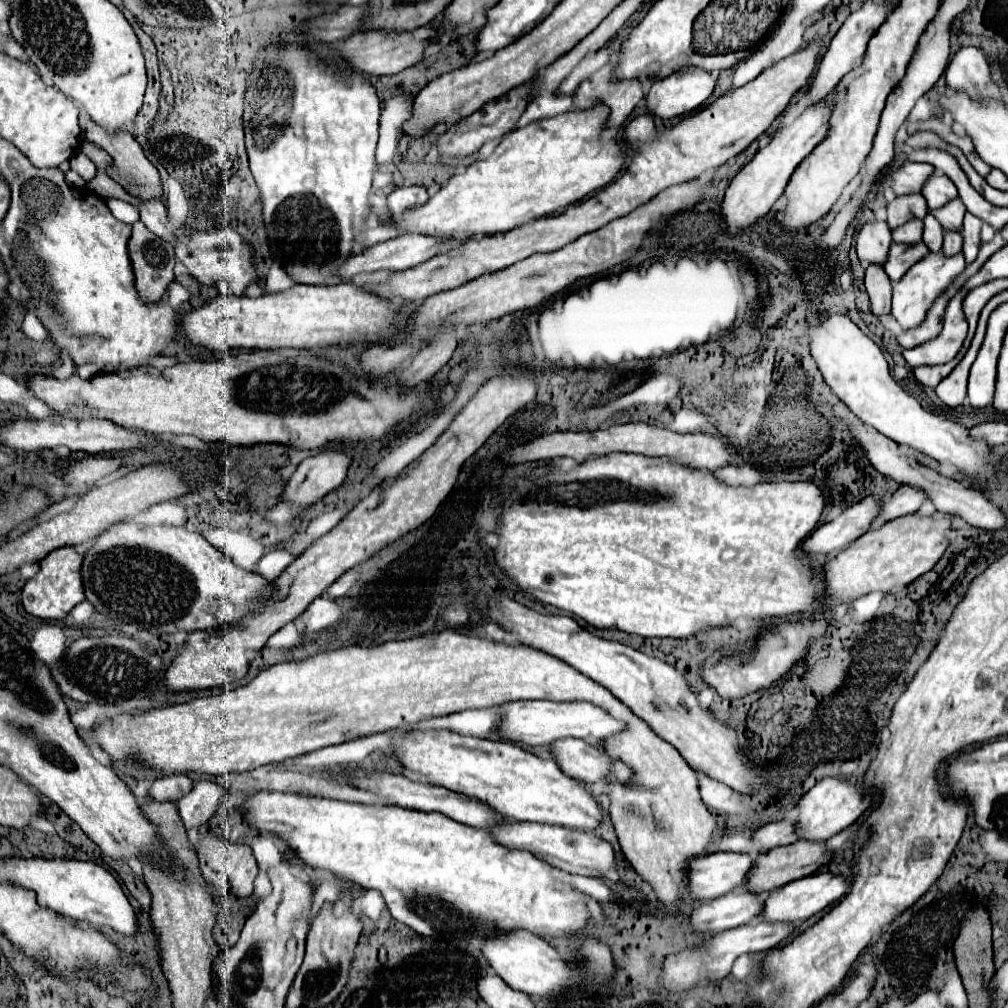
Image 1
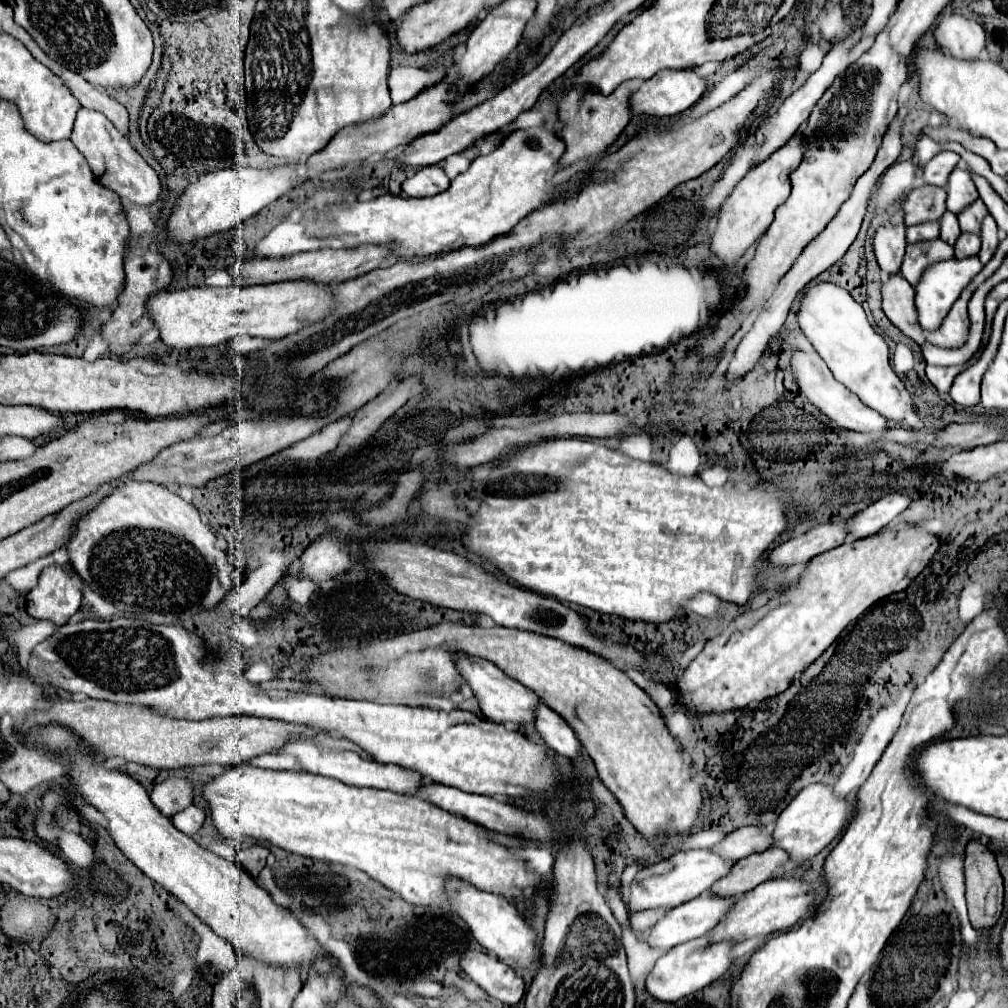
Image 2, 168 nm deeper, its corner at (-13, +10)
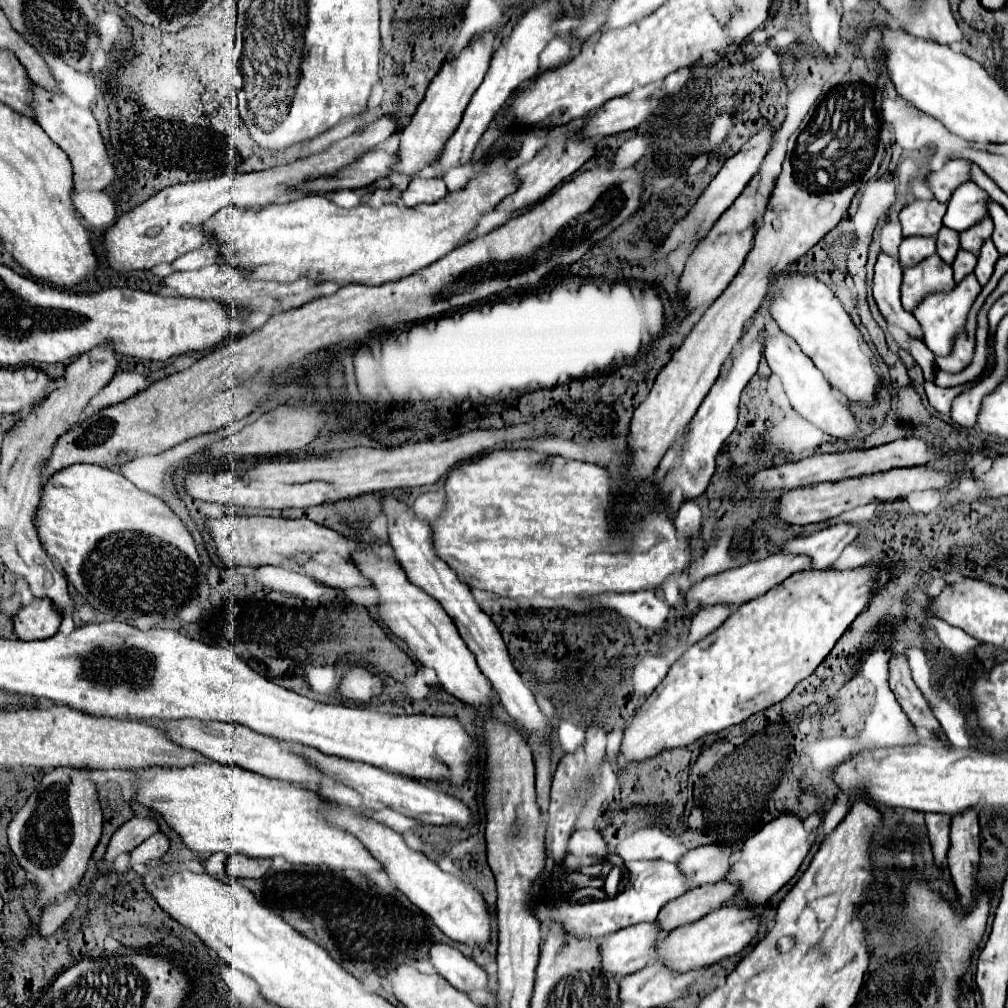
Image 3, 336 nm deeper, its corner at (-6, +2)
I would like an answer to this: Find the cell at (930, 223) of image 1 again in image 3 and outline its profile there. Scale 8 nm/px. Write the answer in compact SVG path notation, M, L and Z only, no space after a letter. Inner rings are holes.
M942 227L936 235L936 247L938 247L938 255L946 261L946 263L952 263L958 249L960 249L960 243L958 243L958 233L954 229L948 229L948 227Z

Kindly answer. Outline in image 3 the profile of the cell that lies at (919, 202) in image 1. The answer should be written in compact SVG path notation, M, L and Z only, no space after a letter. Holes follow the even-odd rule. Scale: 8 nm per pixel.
M916 199L900 211L900 223L904 237L912 235L936 235L942 227L946 205L936 199Z

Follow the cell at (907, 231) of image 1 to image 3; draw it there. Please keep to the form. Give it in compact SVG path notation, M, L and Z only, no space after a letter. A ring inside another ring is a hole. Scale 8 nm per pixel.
M904 237L900 245L900 265L910 267L936 253L934 237Z

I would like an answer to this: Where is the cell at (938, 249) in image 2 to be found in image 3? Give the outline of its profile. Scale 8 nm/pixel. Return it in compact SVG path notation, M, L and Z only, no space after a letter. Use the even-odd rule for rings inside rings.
M930 255L914 267L904 267L902 307L912 311L924 295L932 291L948 291L952 287L952 267L944 263L940 255Z

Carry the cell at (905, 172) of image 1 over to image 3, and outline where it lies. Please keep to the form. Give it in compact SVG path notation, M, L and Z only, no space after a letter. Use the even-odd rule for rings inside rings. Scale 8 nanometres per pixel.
M952 159L940 171L930 173L926 177L926 183L928 183L930 191L934 193L934 197L940 203L946 203L950 199L956 185L970 179L970 165L972 163L968 163L966 159Z

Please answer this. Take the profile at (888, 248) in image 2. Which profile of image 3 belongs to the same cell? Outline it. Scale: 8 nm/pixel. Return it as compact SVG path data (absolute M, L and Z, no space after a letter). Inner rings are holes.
M880 253L876 261L874 287L872 287L878 309L886 321L892 321L900 329L904 329L908 335L922 339L920 323L914 319L912 313L904 311L900 303L900 283L902 283L902 267L898 257Z

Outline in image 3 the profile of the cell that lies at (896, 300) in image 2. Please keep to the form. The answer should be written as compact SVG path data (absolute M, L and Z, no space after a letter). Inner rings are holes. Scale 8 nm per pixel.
M910 337L908 343L910 343L908 353L910 353L910 355L914 357L914 361L922 367L922 371L924 371L924 379L932 381L932 371L934 371L934 353L928 351L928 347L926 347L920 339Z

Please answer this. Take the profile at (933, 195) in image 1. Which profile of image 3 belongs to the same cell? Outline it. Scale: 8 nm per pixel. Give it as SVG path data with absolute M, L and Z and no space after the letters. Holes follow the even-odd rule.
M972 181L962 183L960 187L954 189L948 201L944 225L958 233L966 231L976 221L980 221L980 217L988 215L988 211L984 211L986 201L988 201L988 195L980 187L976 187Z

